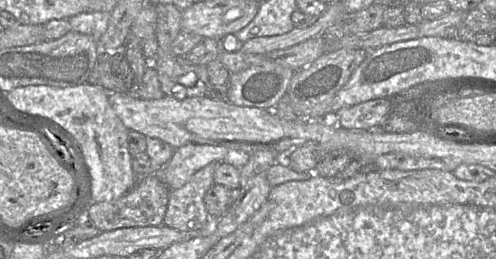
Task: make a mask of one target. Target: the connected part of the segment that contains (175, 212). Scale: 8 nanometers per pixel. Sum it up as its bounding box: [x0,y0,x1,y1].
[164,162,220,235]

